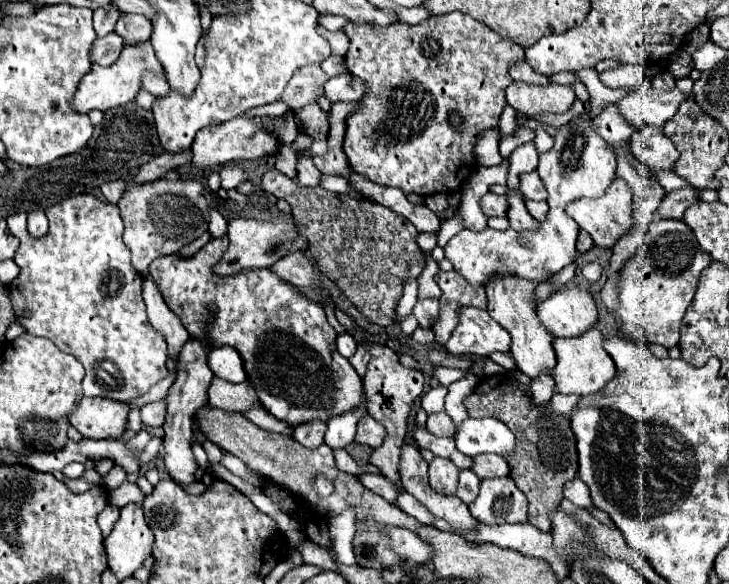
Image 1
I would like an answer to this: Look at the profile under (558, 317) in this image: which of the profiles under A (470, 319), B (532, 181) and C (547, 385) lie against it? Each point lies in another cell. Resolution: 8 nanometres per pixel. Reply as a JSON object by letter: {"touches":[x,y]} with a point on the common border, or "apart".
{"A":"apart","B":"apart","C":"apart"}

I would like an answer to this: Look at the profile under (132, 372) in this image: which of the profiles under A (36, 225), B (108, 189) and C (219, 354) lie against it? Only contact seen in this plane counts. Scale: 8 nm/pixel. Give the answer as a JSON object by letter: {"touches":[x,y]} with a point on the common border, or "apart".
{"A":{"touches":[37,236]},"B":{"touches":[110,202]},"C":"apart"}

